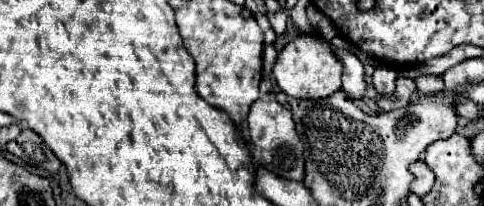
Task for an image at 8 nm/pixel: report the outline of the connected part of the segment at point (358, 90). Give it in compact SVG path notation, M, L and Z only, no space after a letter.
M334 48L334 52L340 56L340 62L344 64L344 92L352 98L352 100L362 100L366 96L366 80L364 80L364 64L358 60L356 54L350 54L346 50L338 50Z

